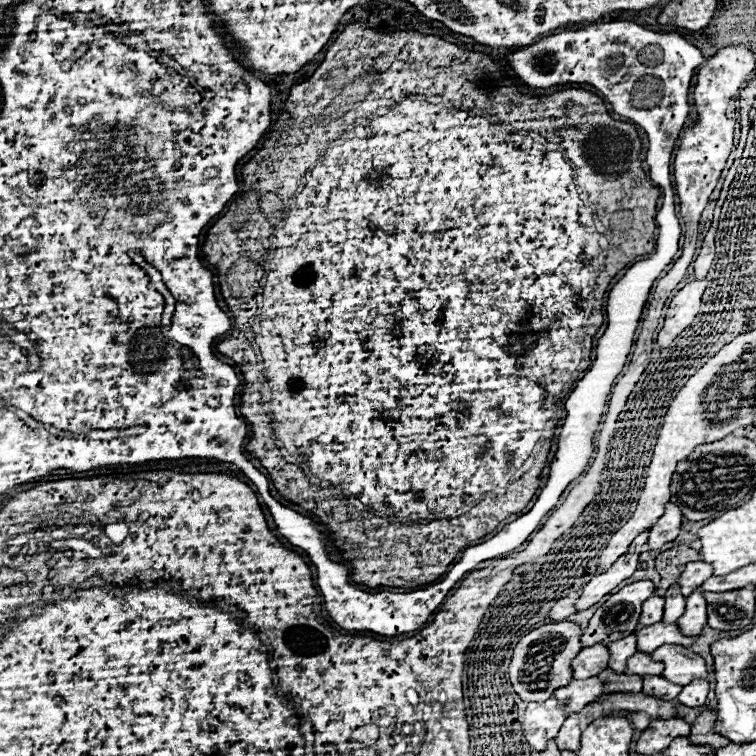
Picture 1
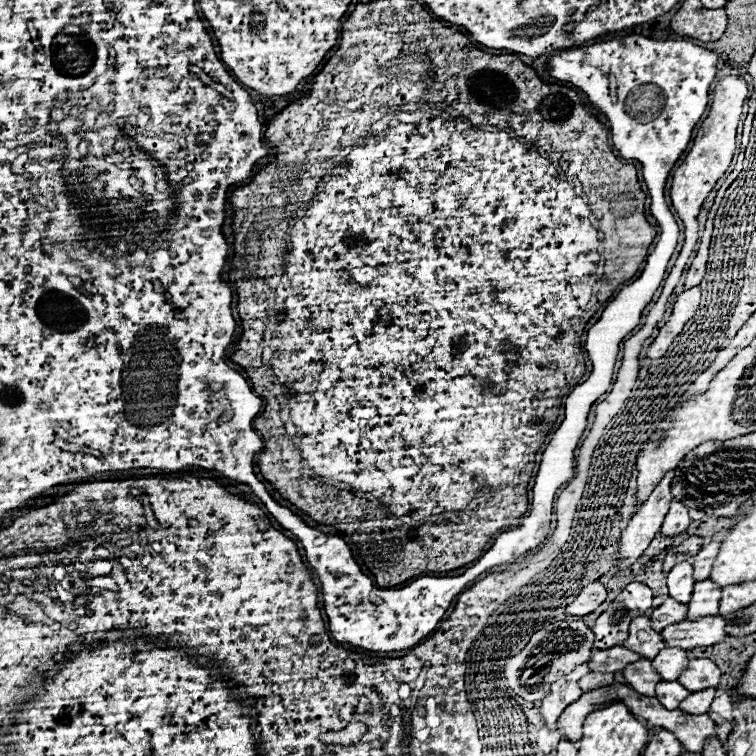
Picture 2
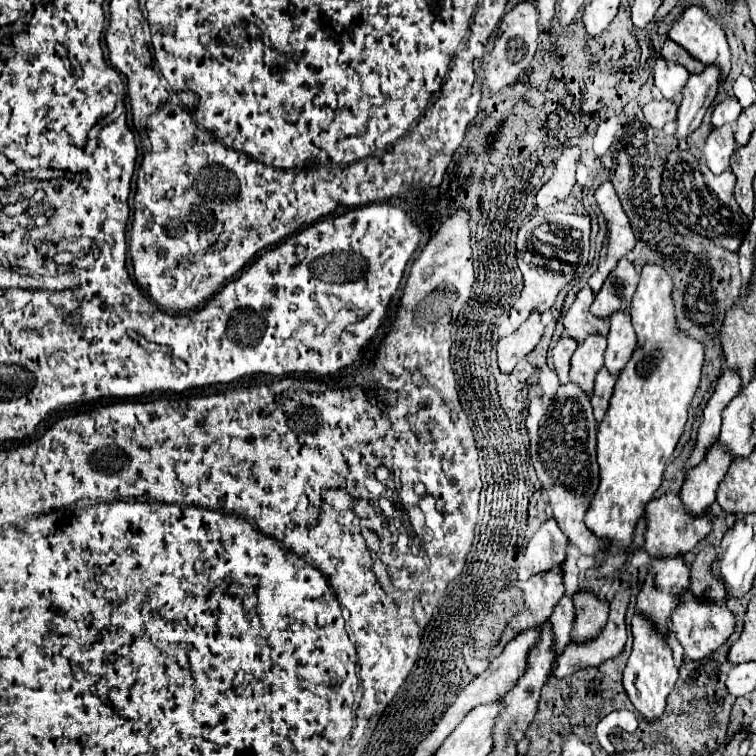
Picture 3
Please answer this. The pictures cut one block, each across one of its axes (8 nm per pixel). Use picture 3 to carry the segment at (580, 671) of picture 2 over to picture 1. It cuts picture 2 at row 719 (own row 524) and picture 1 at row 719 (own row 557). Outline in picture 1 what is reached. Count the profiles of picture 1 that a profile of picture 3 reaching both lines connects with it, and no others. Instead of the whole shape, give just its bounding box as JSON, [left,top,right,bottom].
[524,696,568,752]

